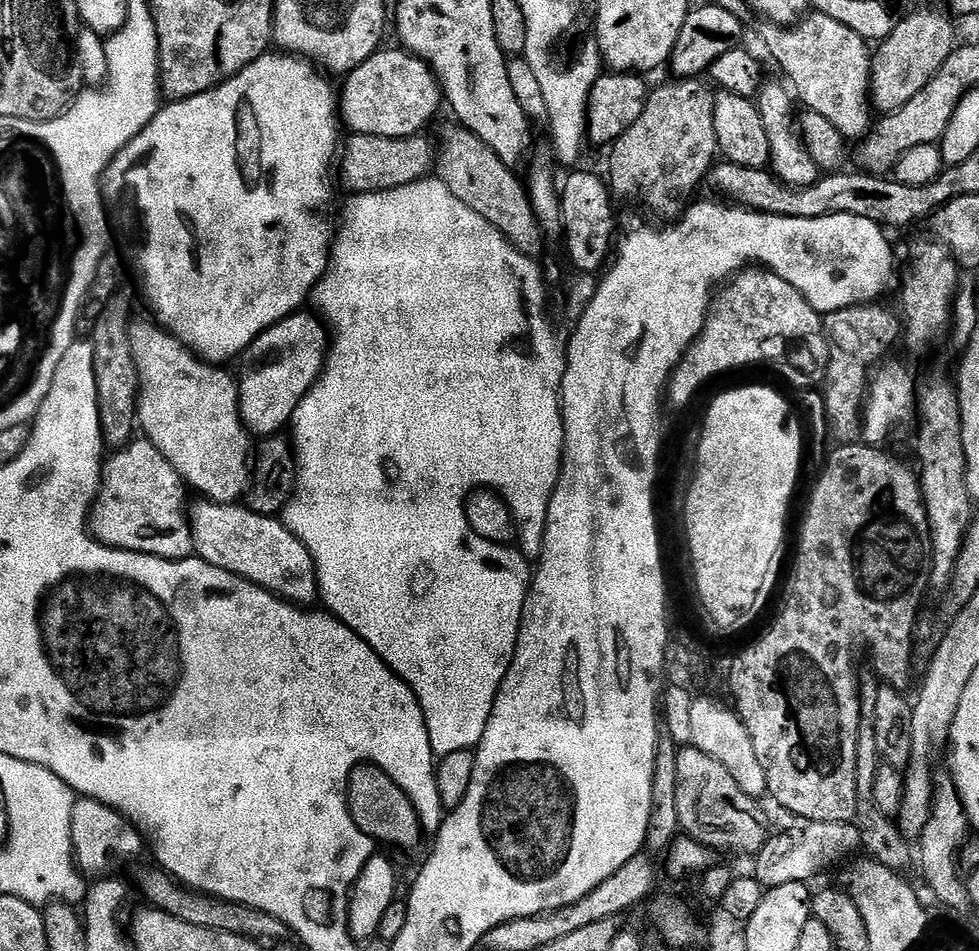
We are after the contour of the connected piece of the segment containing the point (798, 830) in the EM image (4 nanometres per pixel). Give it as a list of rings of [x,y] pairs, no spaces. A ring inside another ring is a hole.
[[[795,817],[791,822],[792,828],[769,837],[762,850],[756,854],[754,875],[766,888],[810,882],[820,872],[842,861],[845,863],[861,851],[861,836],[855,823],[814,822],[800,817]]]

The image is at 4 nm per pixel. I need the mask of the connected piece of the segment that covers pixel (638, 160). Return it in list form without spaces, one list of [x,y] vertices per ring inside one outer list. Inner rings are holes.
[[[682,78],[649,91],[638,122],[609,151],[612,153],[608,156],[606,176],[617,197],[641,196],[646,207],[664,212],[709,179],[720,147],[718,134],[714,134],[716,98],[713,89],[704,82],[700,78]]]

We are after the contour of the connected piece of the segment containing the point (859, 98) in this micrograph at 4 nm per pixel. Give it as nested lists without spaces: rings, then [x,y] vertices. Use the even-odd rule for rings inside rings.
[[[819,14],[805,15],[795,26],[767,22],[761,25],[760,40],[776,59],[777,66],[788,75],[787,83],[795,99],[801,105],[804,103],[807,111],[822,114],[822,118],[838,126],[845,141],[863,141],[874,124],[870,111],[872,56],[869,41],[854,34],[850,26],[842,26],[842,22]]]

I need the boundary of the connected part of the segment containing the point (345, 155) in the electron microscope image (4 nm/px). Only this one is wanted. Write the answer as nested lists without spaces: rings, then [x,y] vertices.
[[[424,134],[406,138],[349,135],[343,141],[342,159],[338,164],[338,176],[344,179],[345,190],[348,194],[385,192],[425,179],[438,160],[433,141],[431,144],[426,137]]]

